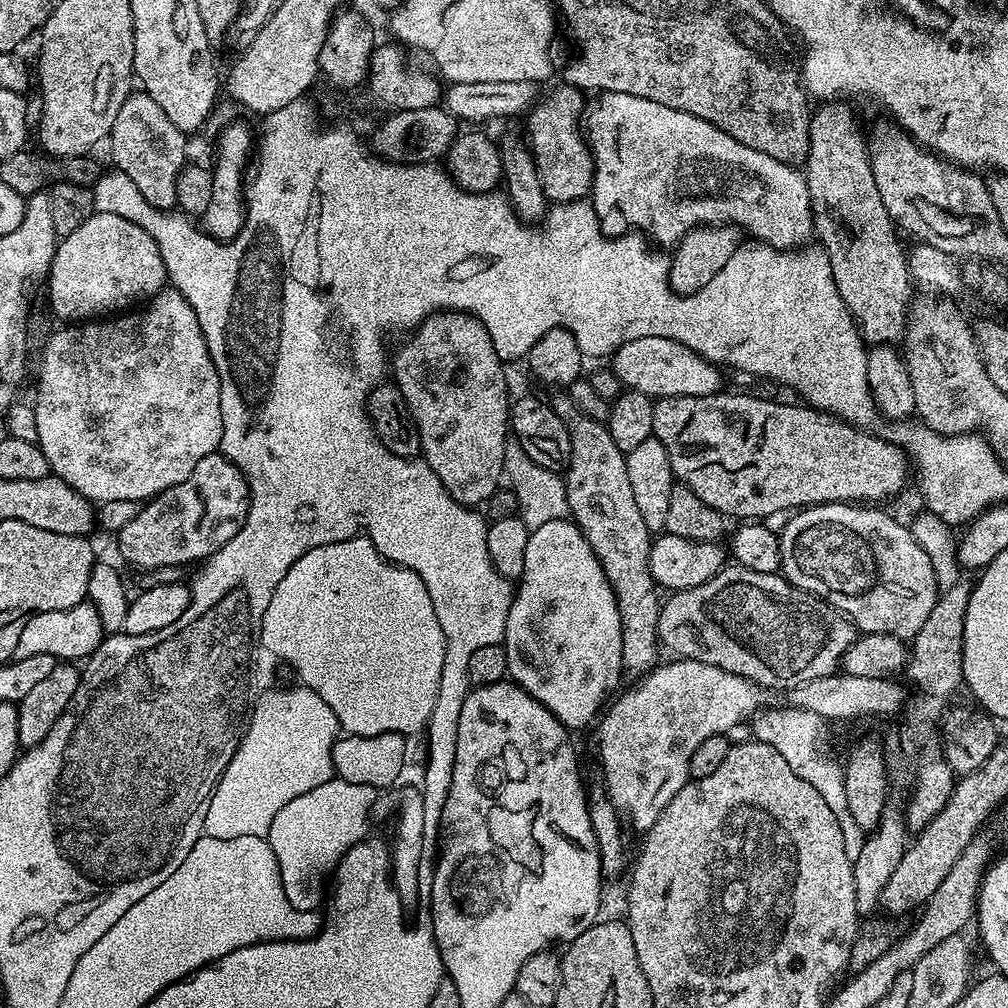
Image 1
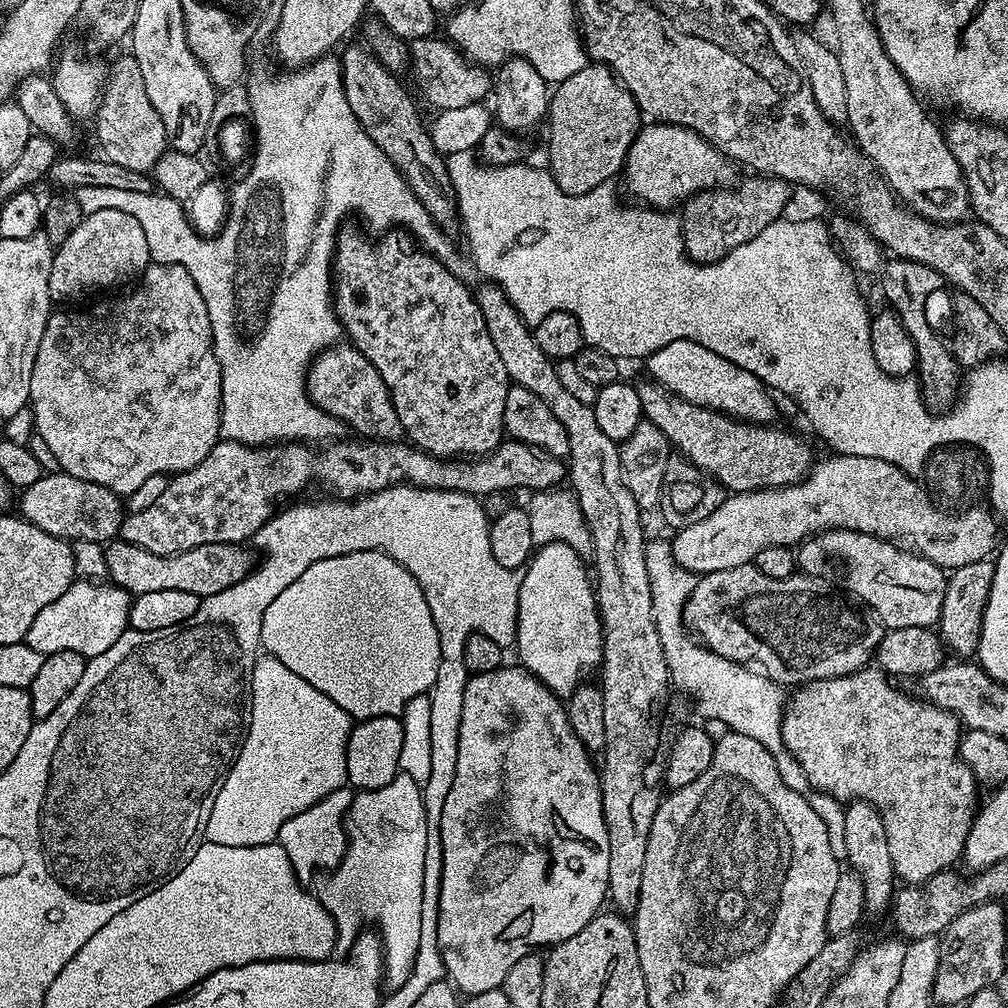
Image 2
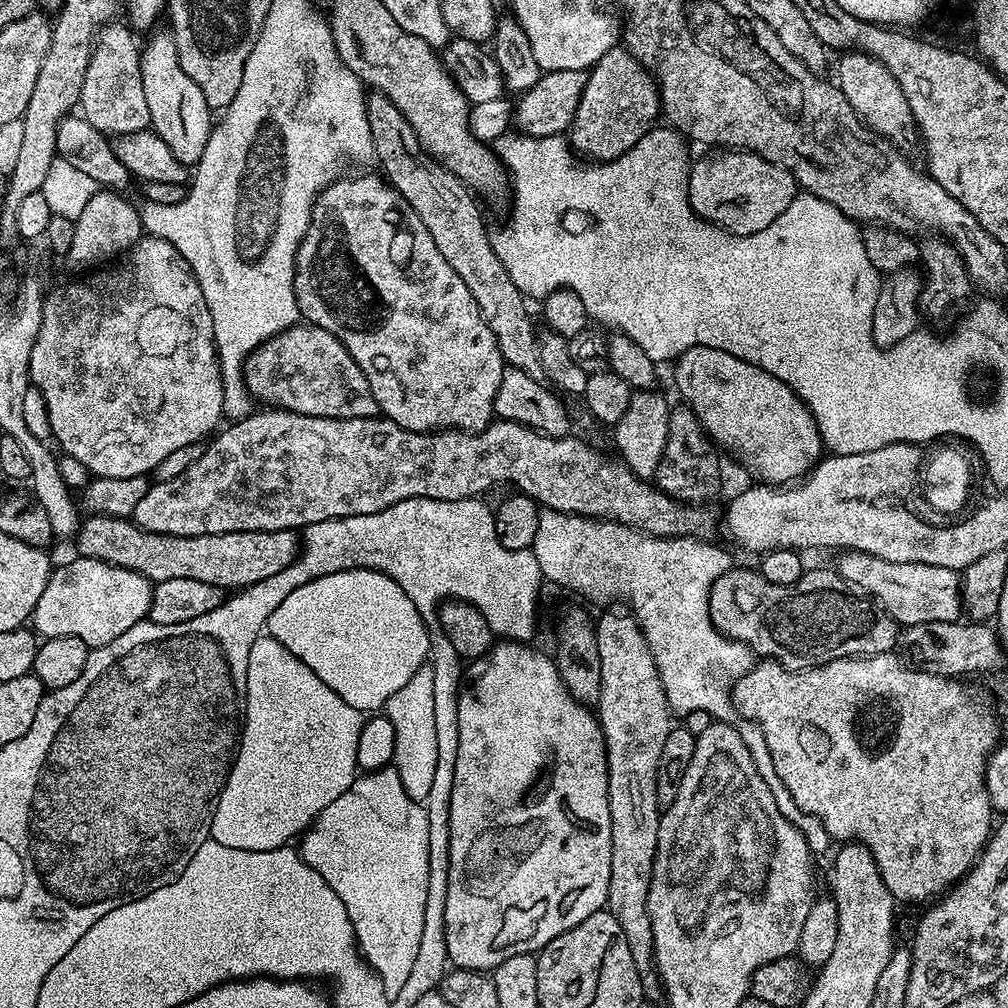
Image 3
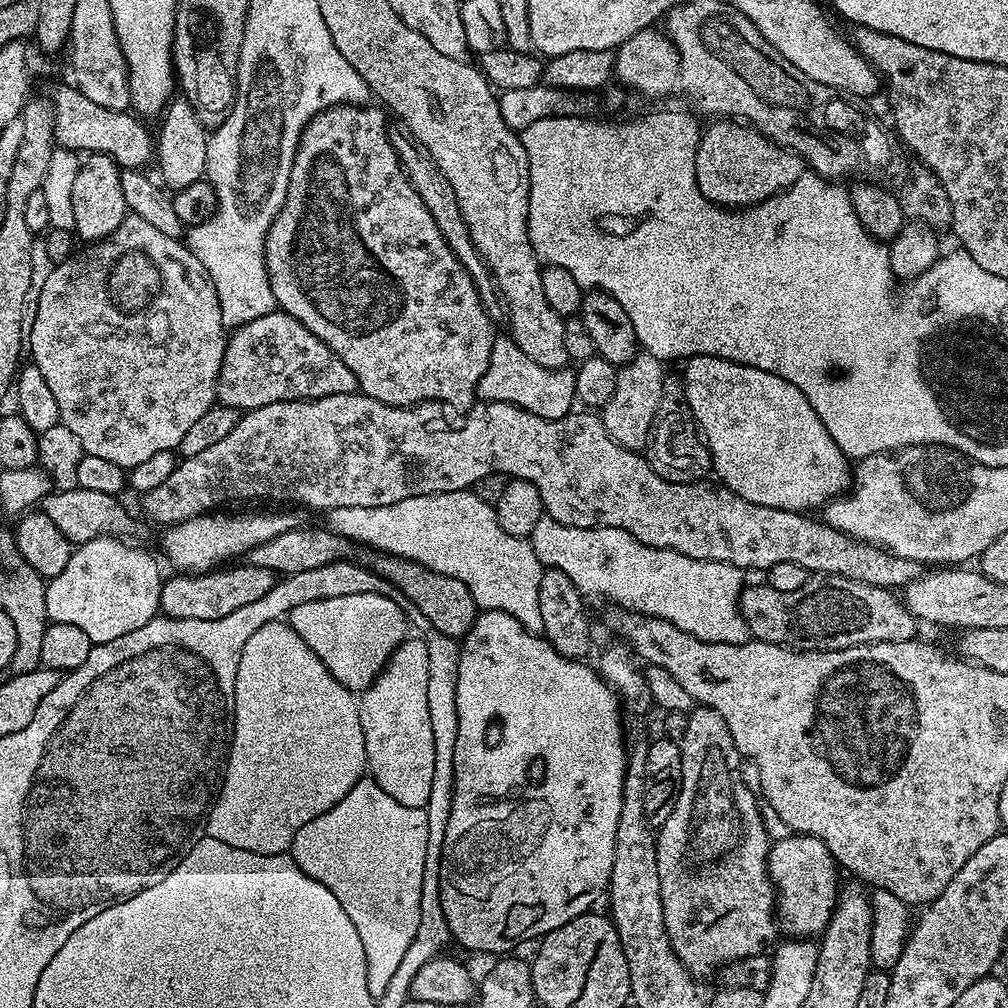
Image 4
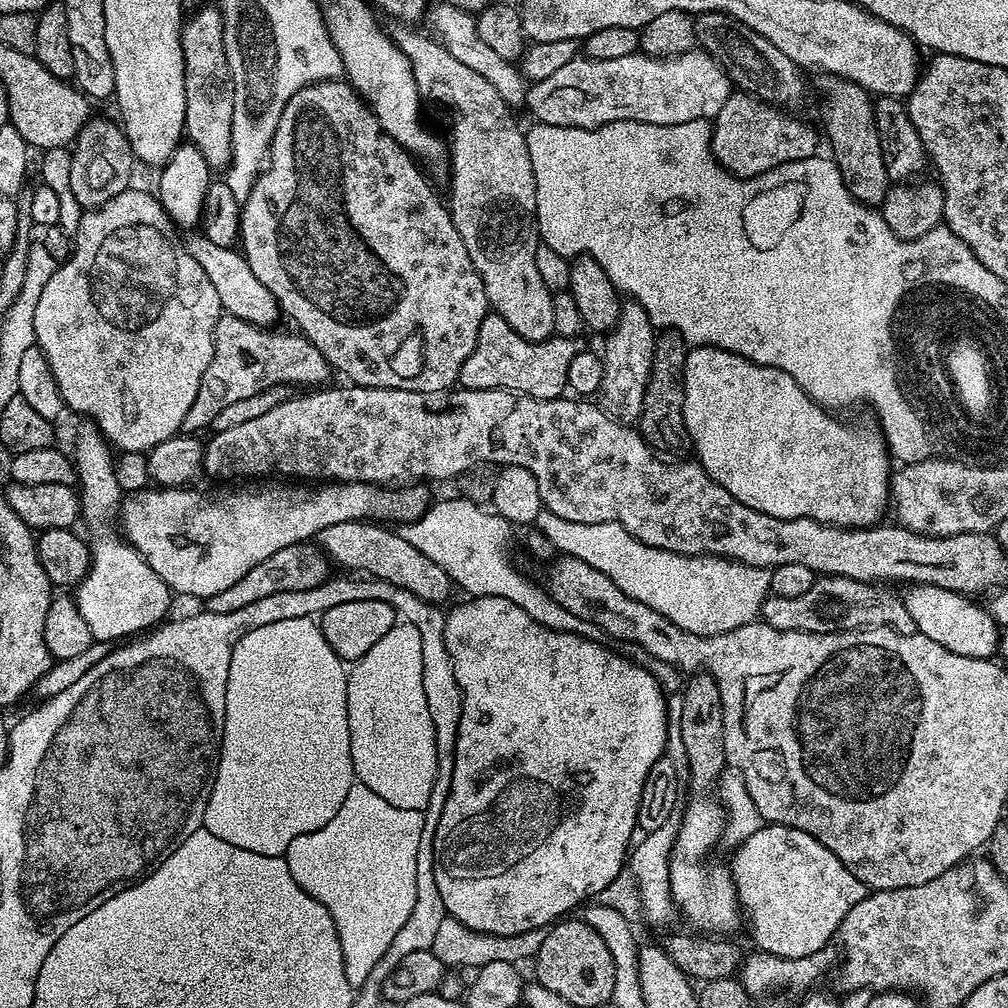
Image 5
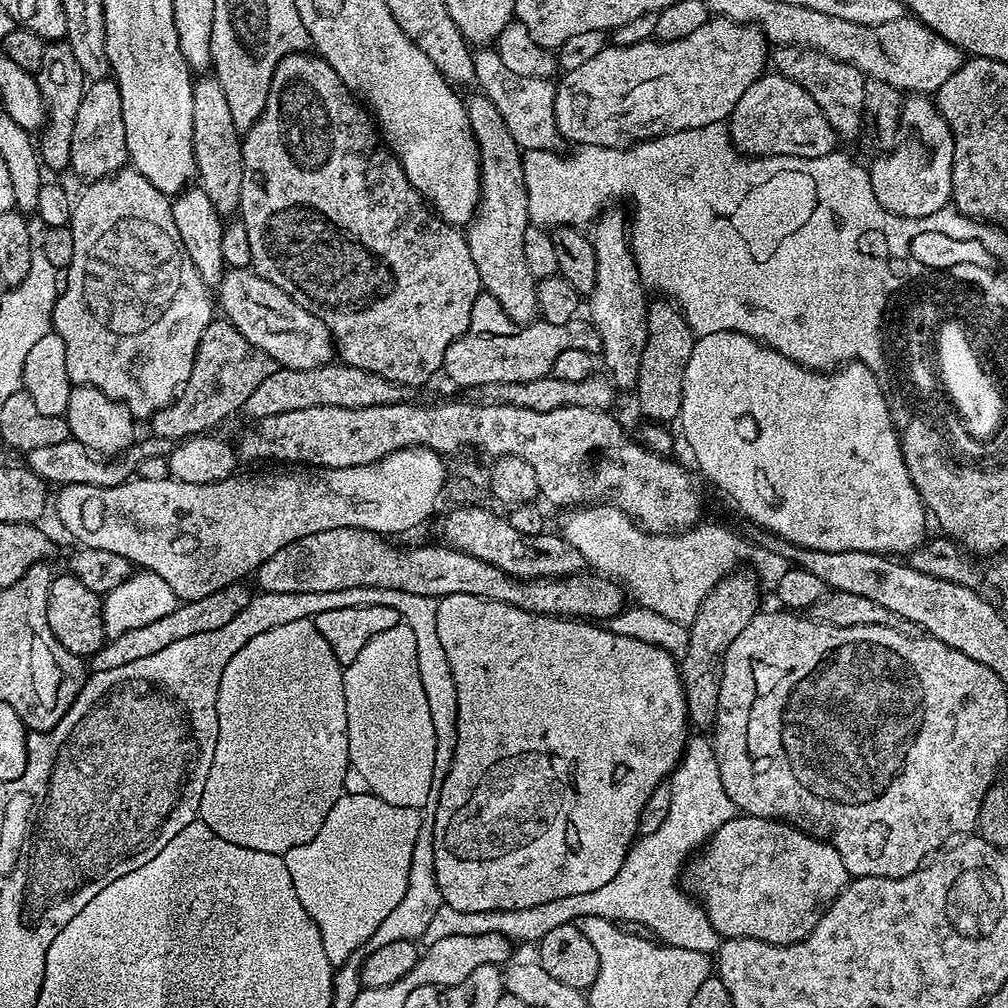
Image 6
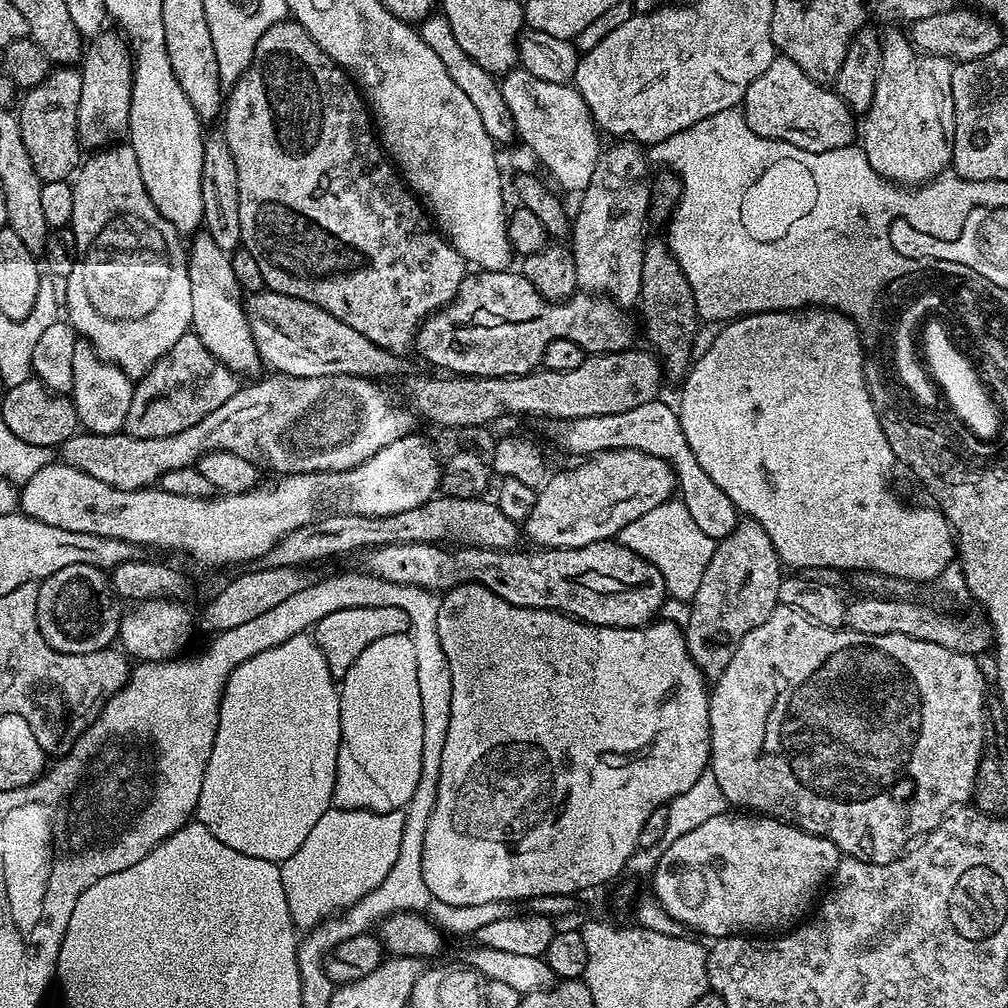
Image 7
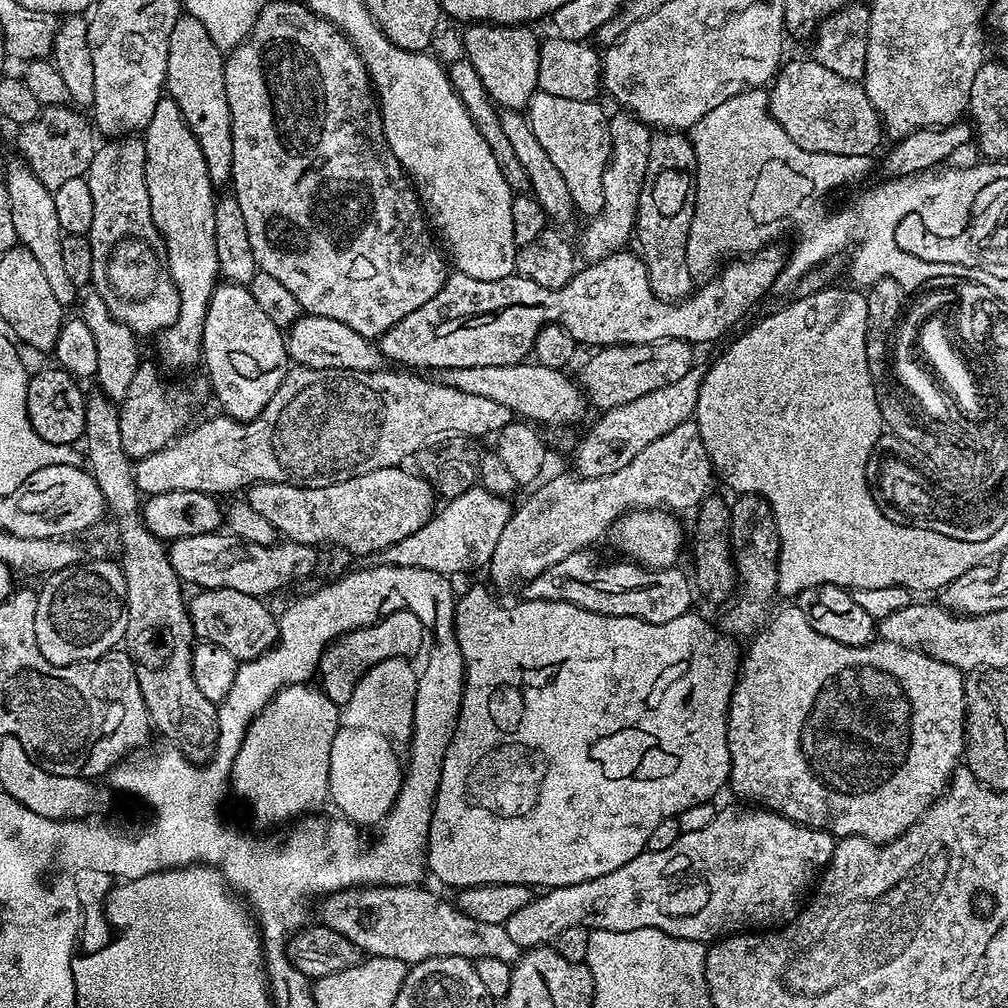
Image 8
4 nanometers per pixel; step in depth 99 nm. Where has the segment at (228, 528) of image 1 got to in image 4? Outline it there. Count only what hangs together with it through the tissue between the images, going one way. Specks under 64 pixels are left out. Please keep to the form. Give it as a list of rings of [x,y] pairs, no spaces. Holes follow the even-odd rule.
[[[359,390],[351,392],[350,394],[330,394],[329,396],[318,398],[317,400],[287,400],[286,402],[270,402],[270,406],[262,406],[261,408],[254,408],[245,411],[243,415],[241,415],[238,426],[234,426],[234,430],[230,430],[230,434],[226,434],[226,438],[220,439],[216,445],[208,447],[207,450],[202,450],[202,454],[194,454],[193,456],[183,457],[183,459],[177,463],[176,468],[174,469],[173,473],[170,474],[166,482],[160,483],[160,485],[142,496],[142,502],[144,502],[144,512],[149,516],[150,519],[157,520],[158,523],[162,524],[161,526],[169,526],[182,523],[184,520],[194,519],[195,516],[206,515],[211,513],[213,510],[227,509],[229,507],[227,504],[236,504],[239,502],[239,500],[273,500],[273,502],[276,503],[276,506],[284,506],[280,504],[301,504],[301,506],[304,508],[356,508],[355,510],[383,510],[392,507],[392,505],[397,504],[398,502],[402,502],[406,498],[414,498],[415,496],[421,496],[422,494],[434,494],[435,492],[462,492],[471,489],[478,482],[478,478],[486,478],[486,474],[498,472],[505,478],[525,480],[534,486],[538,486],[538,494],[542,494],[542,502],[544,503],[545,513],[547,513],[549,516],[552,516],[560,524],[565,524],[571,528],[617,528],[618,530],[626,530],[631,536],[638,538],[638,542],[642,542],[646,546],[650,546],[651,548],[669,548],[678,554],[686,554],[686,558],[698,558],[699,560],[709,560],[710,562],[726,562],[727,564],[734,565],[735,568],[743,568],[745,570],[751,570],[751,568],[761,568],[761,570],[767,570],[774,567],[774,565],[778,562],[798,562],[798,566],[802,566],[810,574],[819,574],[821,576],[841,576],[842,578],[850,578],[854,582],[862,582],[863,584],[878,586],[879,588],[887,588],[889,590],[903,589],[908,583],[910,583],[911,580],[917,580],[917,578],[919,578],[919,576],[922,574],[922,566],[918,562],[911,560],[910,558],[898,558],[898,554],[889,552],[887,548],[879,548],[879,546],[876,544],[871,544],[865,540],[854,538],[850,534],[846,534],[842,530],[838,530],[834,526],[824,523],[823,519],[816,518],[816,520],[811,520],[811,515],[805,514],[803,512],[791,512],[790,510],[771,508],[770,506],[758,506],[754,502],[746,502],[746,498],[742,498],[738,494],[734,494],[729,490],[729,488],[723,487],[716,482],[711,482],[712,484],[708,484],[709,482],[697,482],[694,484],[666,482],[658,474],[654,474],[654,470],[648,464],[647,459],[645,459],[645,457],[641,455],[640,452],[632,452],[628,448],[624,448],[618,442],[614,442],[614,438],[610,438],[610,434],[606,434],[606,426],[604,425],[603,419],[601,419],[599,415],[593,414],[591,411],[573,410],[569,412],[568,415],[558,418],[557,420],[547,420],[538,414],[534,414],[530,410],[520,408],[516,404],[485,400],[483,402],[473,403],[472,407],[463,413],[464,421],[462,421],[460,425],[456,425],[452,420],[447,420],[447,418],[444,417],[444,411],[446,411],[446,405],[442,400],[425,400],[422,404],[413,404],[411,408],[399,408],[398,406],[386,406],[386,402],[378,402],[374,398],[365,396],[364,393]]]

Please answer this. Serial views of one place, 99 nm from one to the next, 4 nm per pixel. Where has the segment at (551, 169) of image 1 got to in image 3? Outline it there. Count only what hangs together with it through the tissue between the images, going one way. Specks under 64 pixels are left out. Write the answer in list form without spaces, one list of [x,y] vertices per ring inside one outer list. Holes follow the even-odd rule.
[[[617,46],[602,54],[602,58],[588,72],[588,81],[581,90],[581,100],[570,127],[570,143],[581,157],[588,156],[584,158],[589,161],[616,160],[634,147],[661,116],[656,77],[643,68],[627,48]]]

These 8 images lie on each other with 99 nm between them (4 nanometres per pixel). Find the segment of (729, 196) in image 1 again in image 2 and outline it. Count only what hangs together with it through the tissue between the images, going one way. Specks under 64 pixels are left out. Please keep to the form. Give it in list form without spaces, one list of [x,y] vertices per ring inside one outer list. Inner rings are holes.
[[[648,122],[636,133],[636,140],[630,146],[622,180],[628,183],[633,201],[657,210],[672,210],[701,190],[735,185],[736,170],[737,165],[728,156],[694,130],[677,124]]]

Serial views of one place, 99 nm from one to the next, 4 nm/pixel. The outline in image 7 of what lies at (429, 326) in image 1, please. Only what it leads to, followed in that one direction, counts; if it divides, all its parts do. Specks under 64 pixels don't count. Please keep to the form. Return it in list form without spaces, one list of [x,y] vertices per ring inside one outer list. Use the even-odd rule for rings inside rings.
[[[291,18],[279,20],[277,24],[270,26],[270,30],[266,30],[266,34],[262,34],[254,50],[252,65],[240,75],[239,82],[231,85],[226,96],[226,107],[222,112],[223,120],[222,131],[226,146],[230,146],[230,154],[234,154],[234,166],[238,166],[238,218],[242,222],[242,248],[243,251],[254,254],[254,262],[258,262],[258,270],[264,279],[264,288],[305,300],[334,314],[334,318],[346,322],[346,326],[354,326],[358,334],[362,334],[379,348],[385,348],[387,352],[407,353],[407,348],[413,347],[416,329],[422,321],[433,312],[440,311],[458,294],[466,275],[466,262],[462,254],[458,254],[458,250],[454,250],[434,227],[429,213],[386,155],[366,101],[347,71],[321,50],[318,42],[310,38],[302,25]]]

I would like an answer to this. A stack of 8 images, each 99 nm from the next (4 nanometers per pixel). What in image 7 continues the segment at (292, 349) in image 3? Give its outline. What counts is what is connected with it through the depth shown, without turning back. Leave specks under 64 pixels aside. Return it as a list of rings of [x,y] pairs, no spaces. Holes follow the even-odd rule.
[[[195,332],[182,334],[182,338],[156,365],[135,381],[130,410],[126,414],[123,431],[134,438],[166,438],[194,426],[208,417],[217,415],[223,404],[236,396],[241,377],[232,372],[197,338]]]

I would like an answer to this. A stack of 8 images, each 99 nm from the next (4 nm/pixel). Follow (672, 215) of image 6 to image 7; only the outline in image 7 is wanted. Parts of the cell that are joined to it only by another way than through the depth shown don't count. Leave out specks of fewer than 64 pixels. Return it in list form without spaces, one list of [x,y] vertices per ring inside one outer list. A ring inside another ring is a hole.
[[[739,107],[727,108],[662,142],[651,145],[650,160],[653,165],[665,164],[669,173],[680,177],[680,201],[672,209],[672,215],[667,221],[668,236],[666,243],[668,249],[676,255],[678,266],[682,266],[682,274],[686,274],[686,282],[690,282],[690,290],[696,299],[696,314],[701,321],[720,320],[731,322],[741,316],[751,316],[753,312],[791,312],[805,306],[823,306],[844,313],[849,318],[861,318],[872,312],[876,304],[876,295],[886,286],[884,276],[886,272],[878,272],[884,266],[886,258],[886,238],[892,238],[888,248],[892,248],[890,256],[900,256],[905,261],[924,262],[928,260],[925,252],[916,252],[920,248],[920,232],[912,232],[912,224],[900,224],[900,220],[880,220],[876,216],[876,192],[880,192],[880,184],[885,182],[870,166],[863,147],[849,146],[830,150],[829,152],[807,152],[785,140],[771,140],[762,138],[750,130],[743,111]],[[864,218],[868,218],[868,236],[862,236]]]

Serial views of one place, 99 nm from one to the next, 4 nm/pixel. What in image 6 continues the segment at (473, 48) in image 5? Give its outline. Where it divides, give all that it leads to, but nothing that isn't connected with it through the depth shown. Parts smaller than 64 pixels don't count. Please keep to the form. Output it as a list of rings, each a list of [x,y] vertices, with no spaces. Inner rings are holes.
[[[492,46],[477,47],[472,61],[476,67],[475,83],[480,84],[479,91],[498,106],[516,144],[555,149],[556,139],[561,138],[562,131],[556,124],[554,112],[556,89],[553,81],[543,76],[527,76],[518,74],[518,70],[510,70],[510,66],[502,62],[502,58]]]

